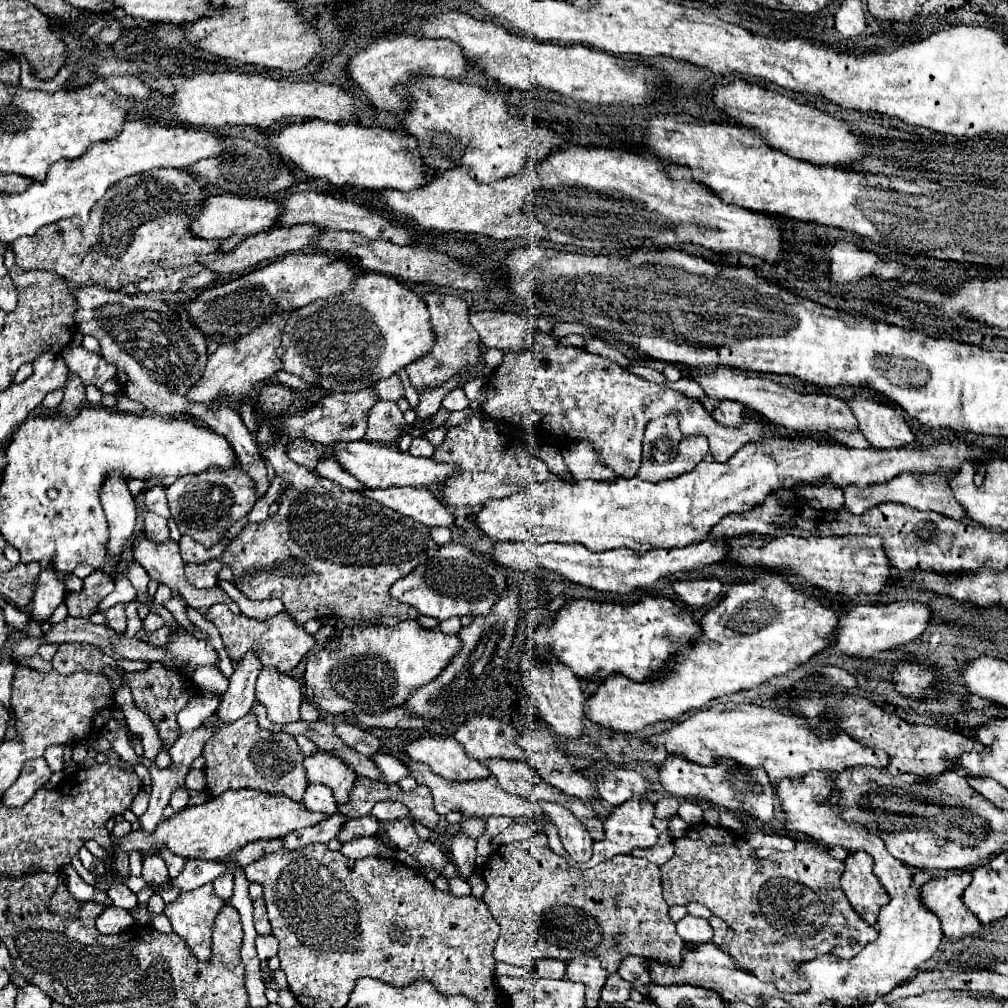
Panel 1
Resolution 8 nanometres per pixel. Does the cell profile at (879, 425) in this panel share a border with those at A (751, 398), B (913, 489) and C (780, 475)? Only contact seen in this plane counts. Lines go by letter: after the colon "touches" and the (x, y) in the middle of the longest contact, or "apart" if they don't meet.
A: touches (854, 416)
B: apart
C: touches (895, 447)

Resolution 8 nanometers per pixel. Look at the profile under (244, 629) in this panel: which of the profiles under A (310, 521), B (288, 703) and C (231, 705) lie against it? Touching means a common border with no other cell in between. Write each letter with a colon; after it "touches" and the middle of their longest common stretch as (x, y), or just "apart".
A: touches (293, 618)
B: touches (276, 669)
C: touches (254, 653)

